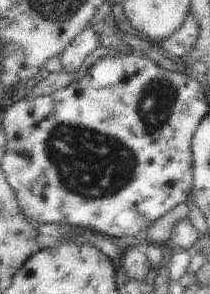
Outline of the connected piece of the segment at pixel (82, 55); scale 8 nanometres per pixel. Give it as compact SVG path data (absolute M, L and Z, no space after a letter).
M91 27L86 29L76 40L68 46L68 48L61 54L64 72L69 71L75 74L84 66L84 62L88 60L90 54L94 54L101 45L101 38L96 30Z

